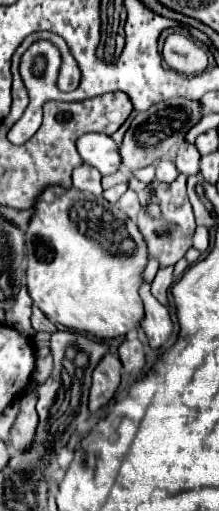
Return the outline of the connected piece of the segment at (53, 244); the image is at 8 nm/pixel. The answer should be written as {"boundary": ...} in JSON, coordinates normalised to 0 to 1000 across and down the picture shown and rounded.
{"boundary":[[[224,366],[160,397],[169,417],[123,440],[123,566],[160,597],[251,632],[315,648],[388,648],[443,663],[571,659],[589,648],[635,644],[662,620],[635,562],[653,554],[653,526],[671,519],[671,476],[626,436],[607,436],[534,401],[416,378]]]}

